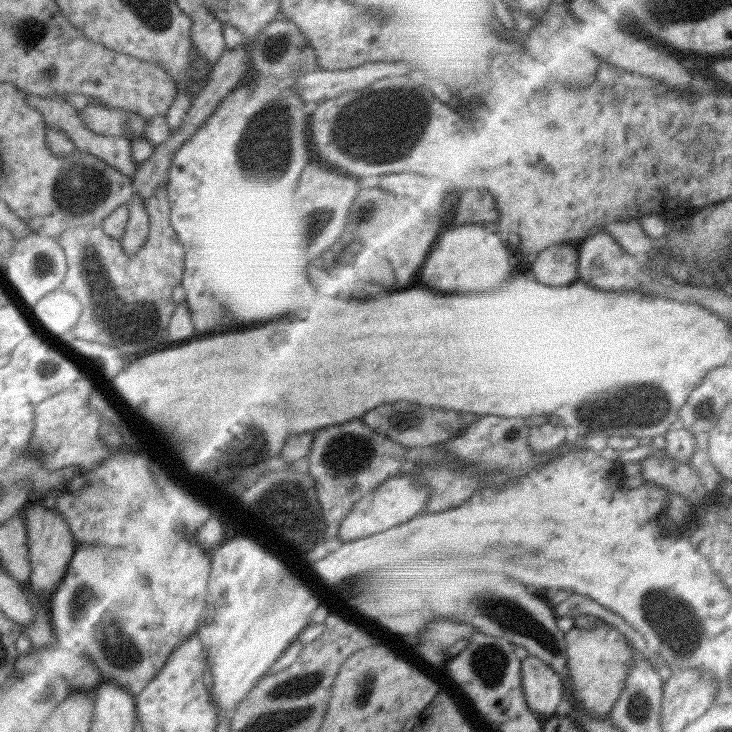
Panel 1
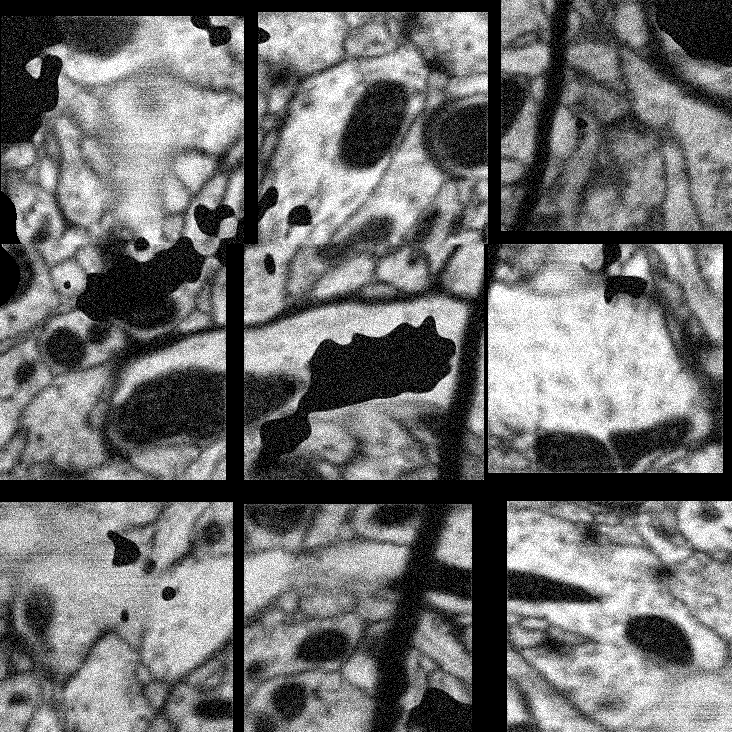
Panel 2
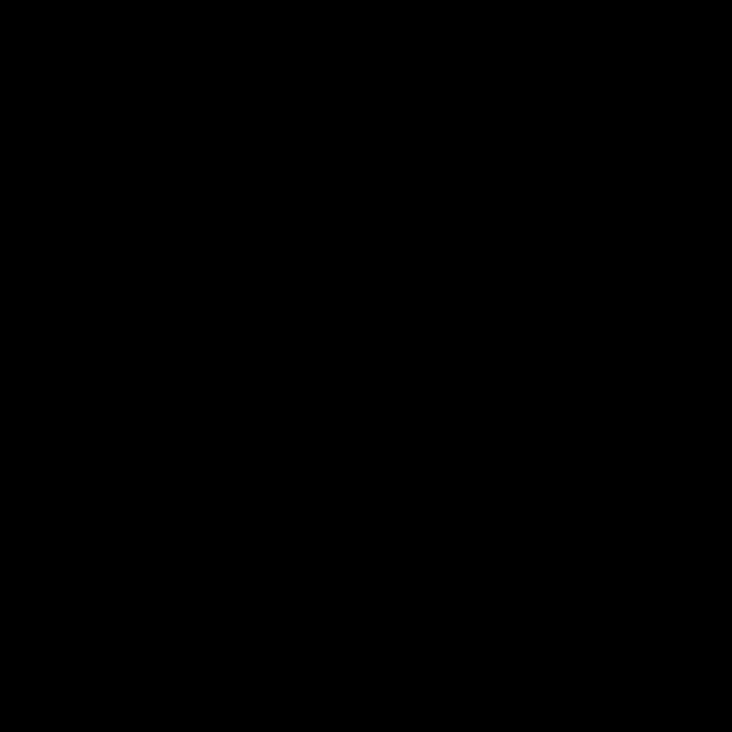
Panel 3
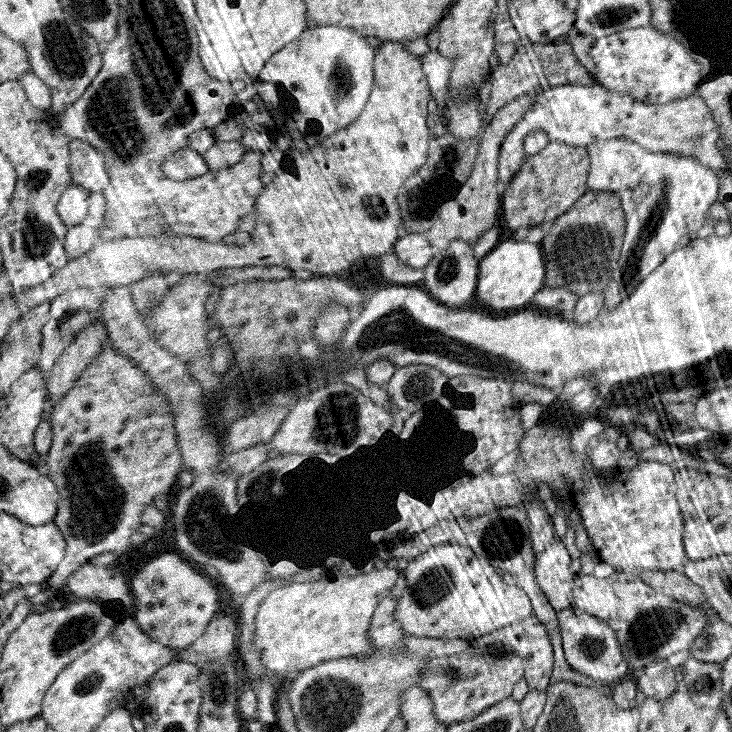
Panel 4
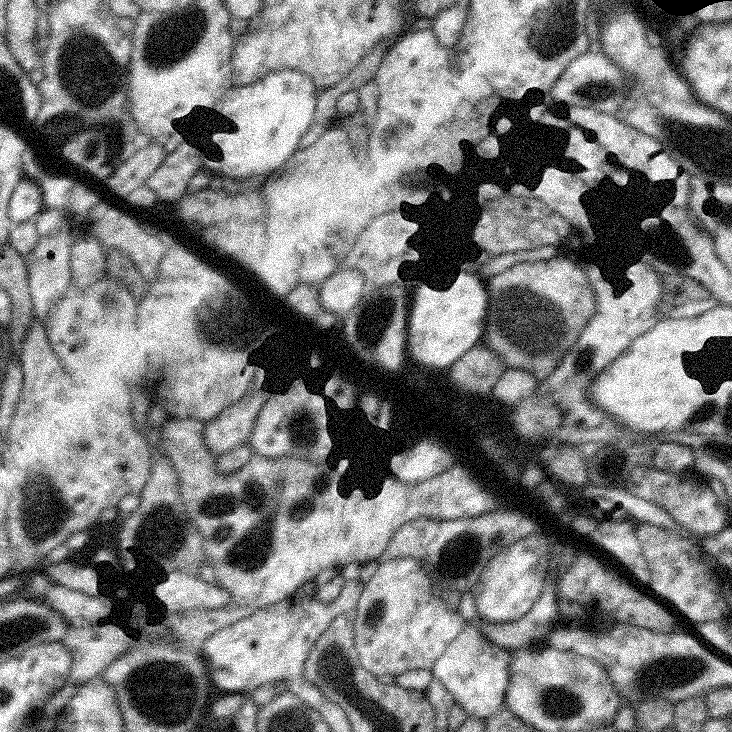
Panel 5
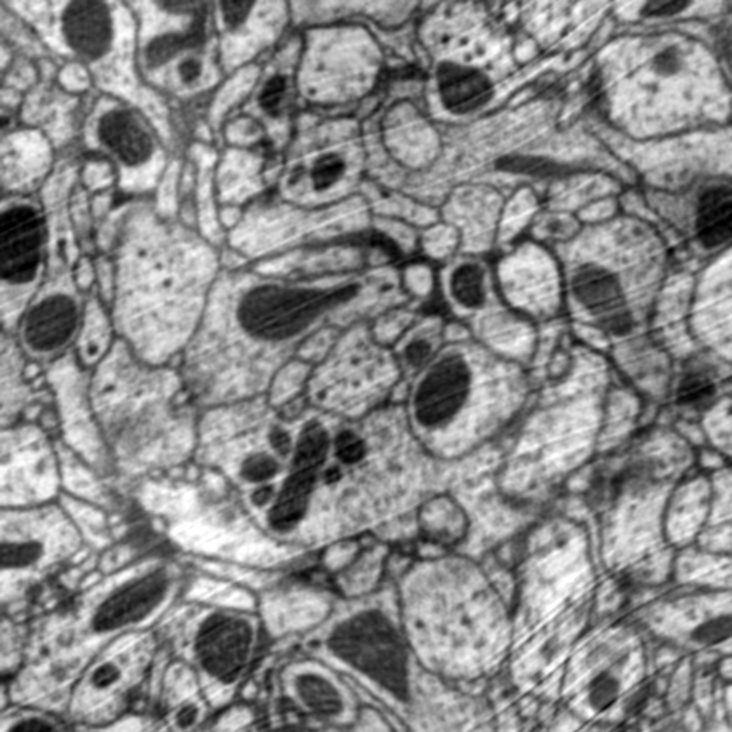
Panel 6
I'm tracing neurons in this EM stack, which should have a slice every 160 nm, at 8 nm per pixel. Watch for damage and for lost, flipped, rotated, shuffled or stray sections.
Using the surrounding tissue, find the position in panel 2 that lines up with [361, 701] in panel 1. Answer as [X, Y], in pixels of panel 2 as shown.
[278, 731]

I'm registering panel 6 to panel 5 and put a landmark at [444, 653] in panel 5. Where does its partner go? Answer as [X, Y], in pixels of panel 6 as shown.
[509, 662]

